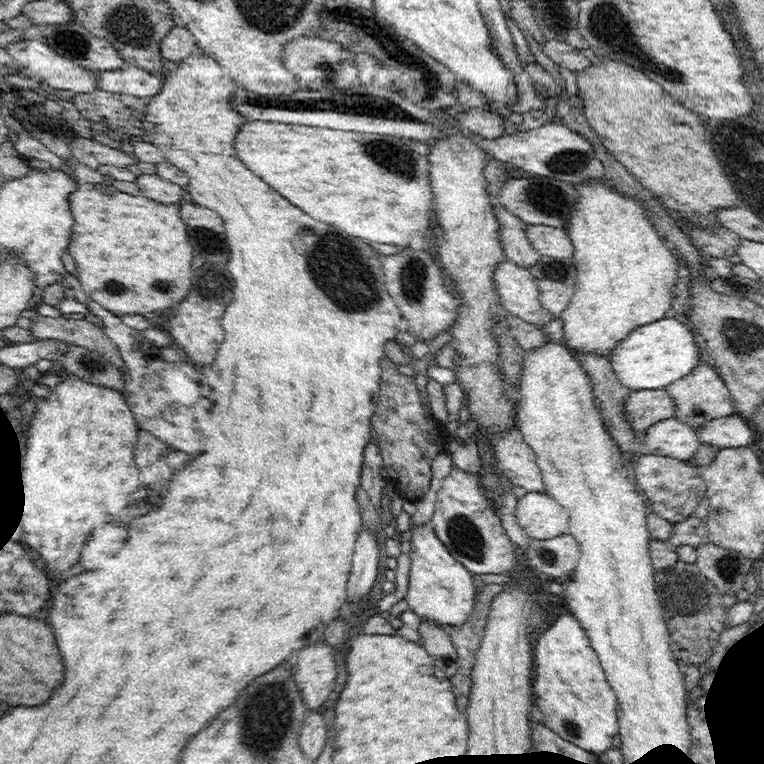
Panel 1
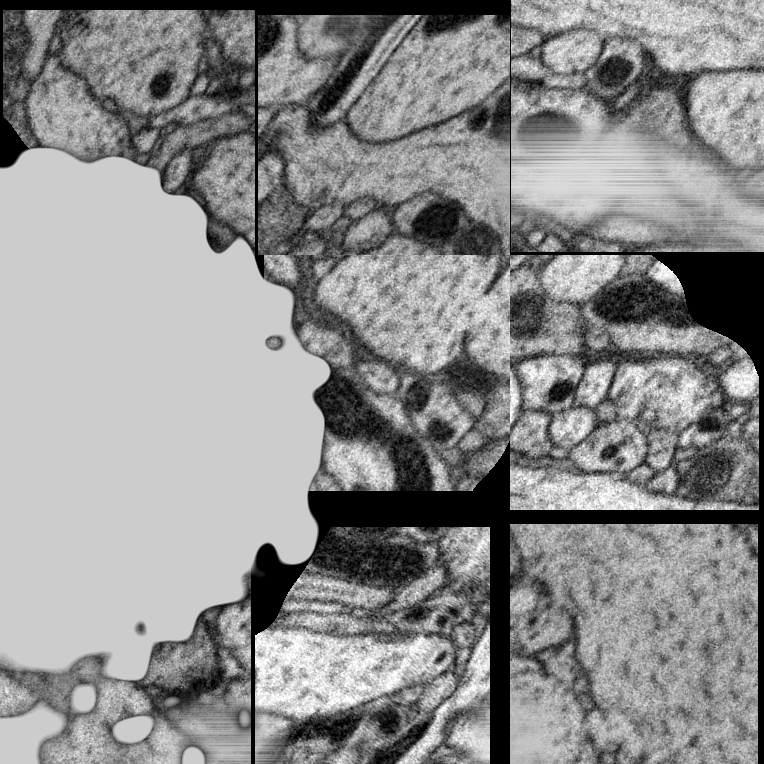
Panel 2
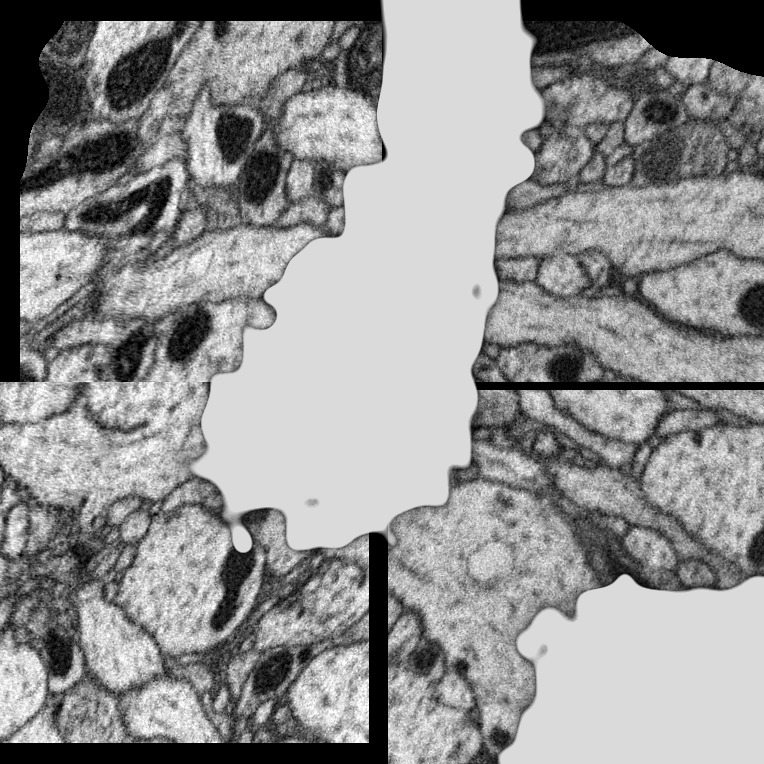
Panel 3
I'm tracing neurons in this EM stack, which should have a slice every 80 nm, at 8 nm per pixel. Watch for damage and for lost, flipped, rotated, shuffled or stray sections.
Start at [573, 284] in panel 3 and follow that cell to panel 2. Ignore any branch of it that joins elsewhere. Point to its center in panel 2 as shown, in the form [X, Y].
[578, 50]

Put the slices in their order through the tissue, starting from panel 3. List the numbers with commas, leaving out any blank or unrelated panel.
3, 1, 2

